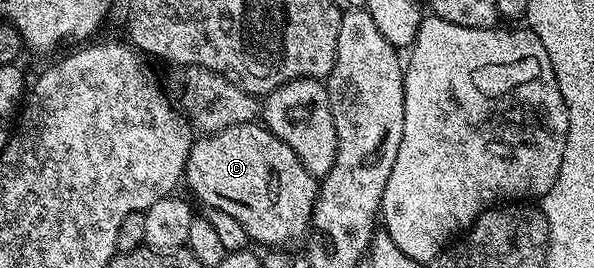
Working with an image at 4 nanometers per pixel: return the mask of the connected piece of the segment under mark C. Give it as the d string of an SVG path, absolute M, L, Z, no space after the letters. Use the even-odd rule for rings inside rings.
M251 122L199 135L190 145L184 184L190 187L191 194L200 203L206 204L207 209L215 208L224 214L232 214L232 218L236 218L236 222L244 226L247 237L253 243L255 240L258 244L267 244L267 249L282 250L290 246L286 244L294 244L298 239L299 243L309 233L319 181L305 169L292 147L261 123Z

